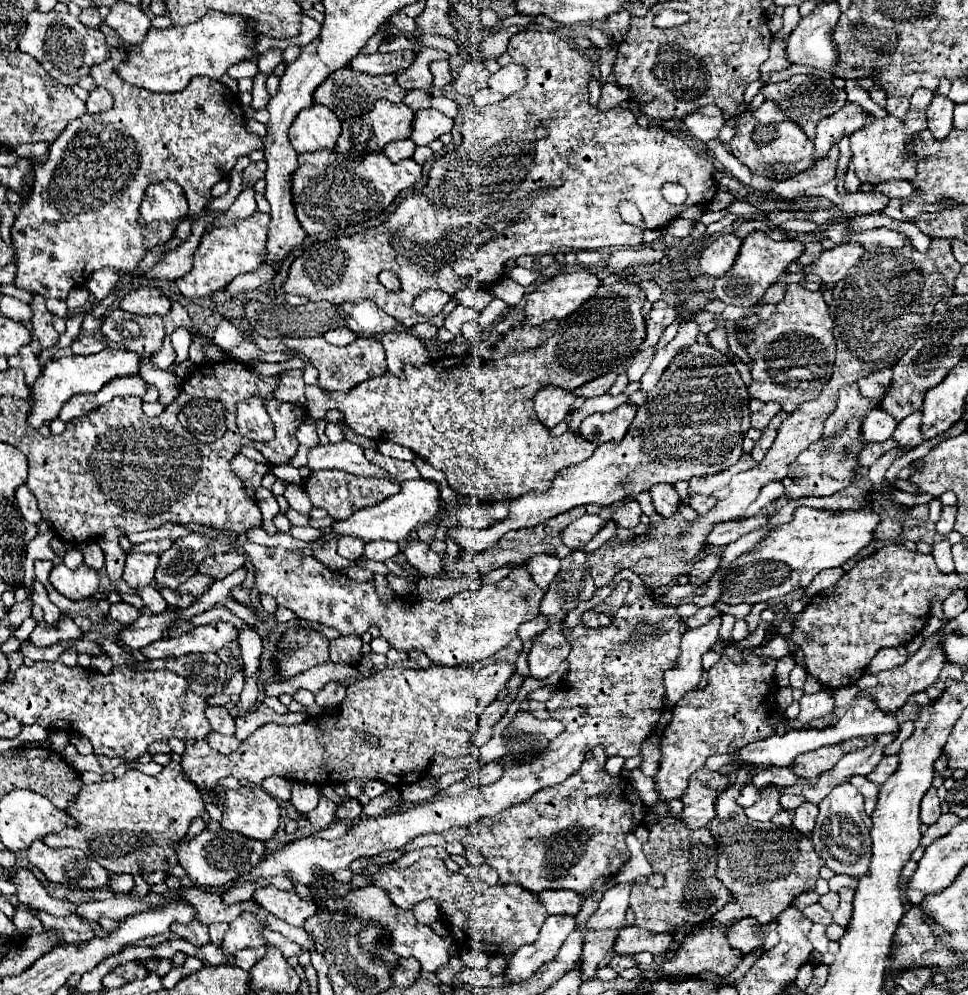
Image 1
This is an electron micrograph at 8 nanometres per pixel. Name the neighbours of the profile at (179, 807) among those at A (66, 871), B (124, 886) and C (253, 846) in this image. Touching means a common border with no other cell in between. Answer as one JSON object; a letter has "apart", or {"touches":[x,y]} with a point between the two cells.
{"A":{"touches":[79,849]},"B":{"touches":[121,873]},"C":{"touches":[176,852]}}

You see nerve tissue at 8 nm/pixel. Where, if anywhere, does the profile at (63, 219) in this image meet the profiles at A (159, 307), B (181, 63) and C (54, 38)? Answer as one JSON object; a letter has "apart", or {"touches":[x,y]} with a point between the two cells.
{"A":"apart","B":{"touches":[156,91]},"C":{"touches":[101,62]}}

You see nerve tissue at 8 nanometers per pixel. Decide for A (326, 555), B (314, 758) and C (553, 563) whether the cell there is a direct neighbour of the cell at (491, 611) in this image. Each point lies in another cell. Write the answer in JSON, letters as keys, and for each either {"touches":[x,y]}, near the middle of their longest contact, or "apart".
{"A":{"touches":[325,565]},"B":{"touches":[449,665]},"C":{"touches":[533,578]}}

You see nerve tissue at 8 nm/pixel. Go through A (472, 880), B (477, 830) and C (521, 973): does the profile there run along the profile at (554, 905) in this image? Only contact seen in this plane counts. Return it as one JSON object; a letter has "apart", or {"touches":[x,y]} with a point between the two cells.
{"A":{"touches":[541,903]},"B":{"touches":[558,889]},"C":{"touches":[562,913]}}

